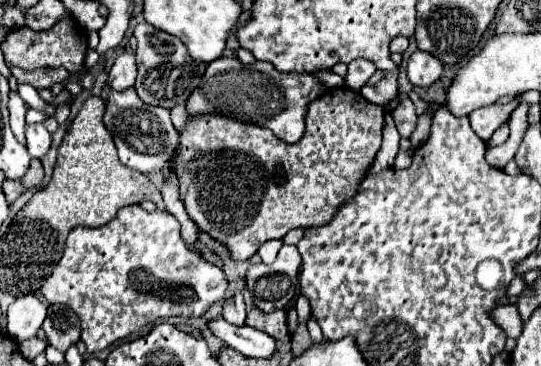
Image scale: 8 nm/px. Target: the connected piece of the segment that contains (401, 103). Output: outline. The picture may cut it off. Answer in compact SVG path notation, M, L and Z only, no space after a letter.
M398 93L398 107L392 111L392 117L396 121L396 127L400 131L402 137L410 137L410 133L416 127L416 111L414 111L414 103L410 101L410 97L406 93Z

